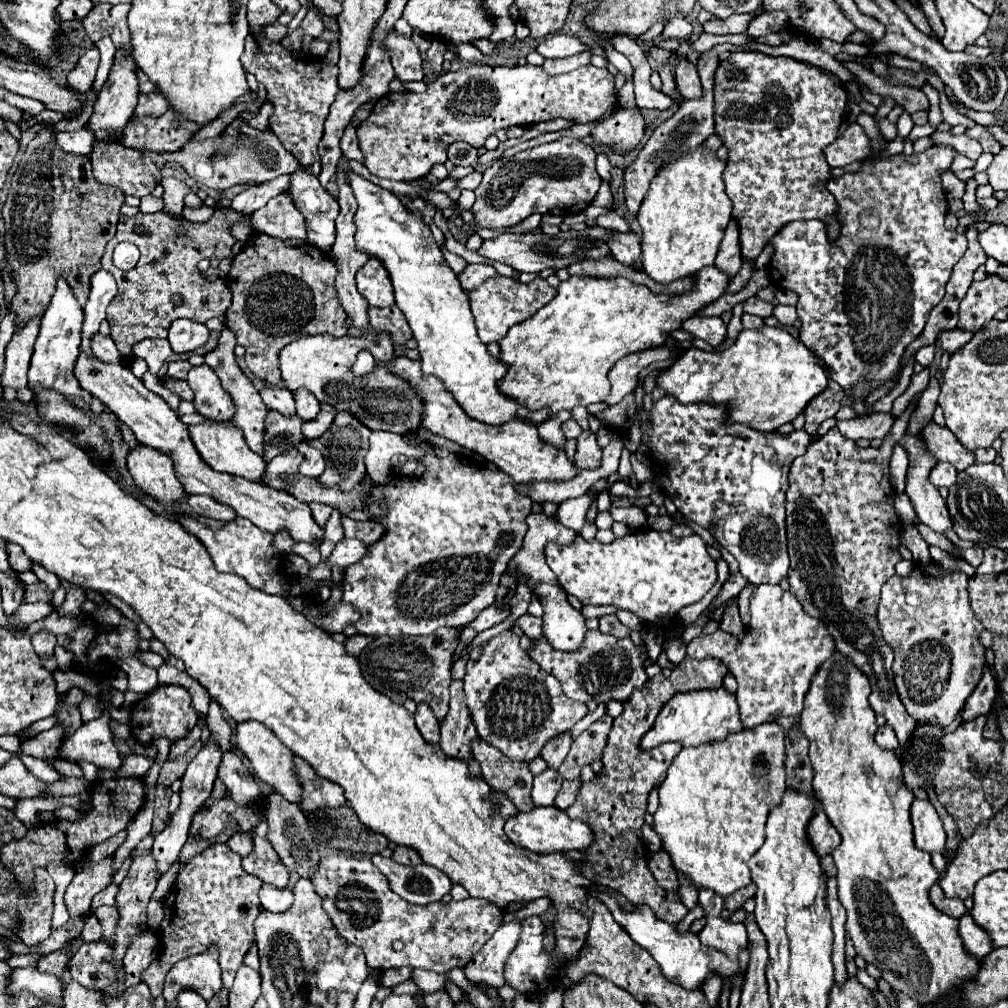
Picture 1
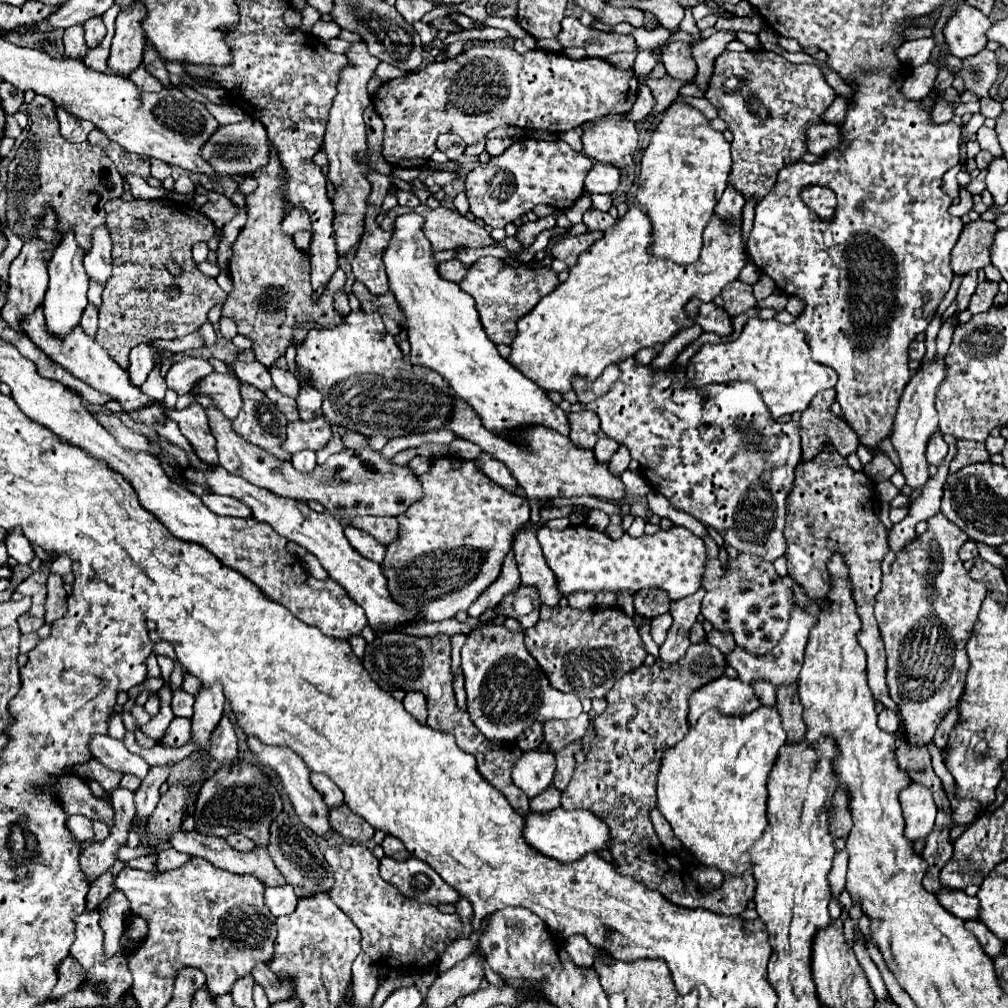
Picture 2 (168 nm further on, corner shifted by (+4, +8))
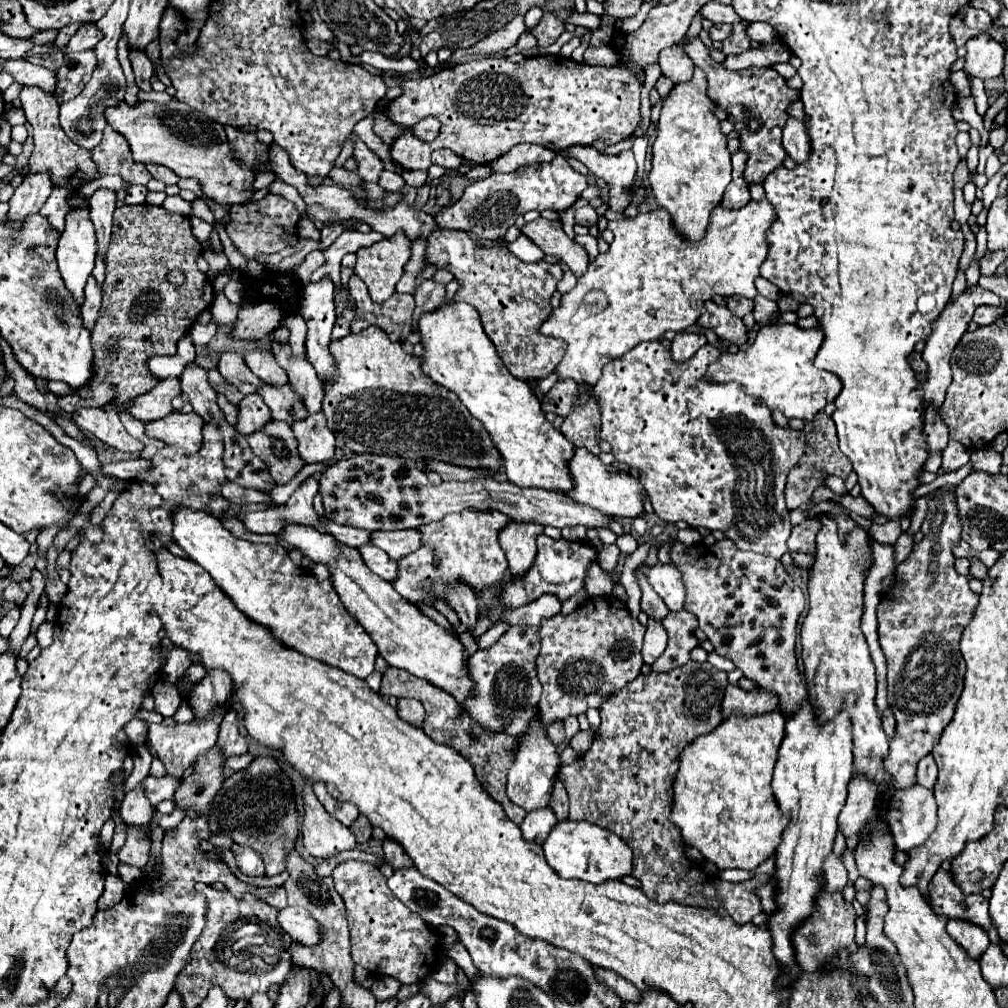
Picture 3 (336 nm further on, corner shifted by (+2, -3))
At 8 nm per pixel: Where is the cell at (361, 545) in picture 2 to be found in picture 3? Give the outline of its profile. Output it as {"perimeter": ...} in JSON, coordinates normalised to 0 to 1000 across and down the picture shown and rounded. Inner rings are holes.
{"perimeter":[[[364,539],[360,543],[356,543],[356,549],[362,557],[362,561],[376,570],[378,574],[390,578],[390,574],[394,574],[394,557],[390,557],[380,545],[372,543],[370,539]]]}

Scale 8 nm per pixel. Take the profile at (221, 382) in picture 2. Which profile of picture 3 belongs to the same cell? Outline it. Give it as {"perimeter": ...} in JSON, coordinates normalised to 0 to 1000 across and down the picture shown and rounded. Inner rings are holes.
{"perimeter":[[[251,390],[251,392],[245,392],[241,398],[239,398],[239,404],[237,404],[237,418],[235,418],[235,428],[239,432],[249,432],[257,426],[261,426],[265,420],[269,420],[271,414],[269,414],[269,406],[261,400],[259,392]]]}

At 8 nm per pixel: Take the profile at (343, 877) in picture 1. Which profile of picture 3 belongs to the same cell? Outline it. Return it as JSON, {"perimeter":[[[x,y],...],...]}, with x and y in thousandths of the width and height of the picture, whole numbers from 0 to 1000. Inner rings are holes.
{"perimeter":[[[340,854],[330,864],[332,882],[342,894],[346,926],[348,926],[348,949],[354,957],[362,959],[370,967],[384,967],[400,977],[416,975],[424,969],[436,953],[438,936],[434,926],[426,918],[402,900],[384,880],[380,866],[358,854]]]}

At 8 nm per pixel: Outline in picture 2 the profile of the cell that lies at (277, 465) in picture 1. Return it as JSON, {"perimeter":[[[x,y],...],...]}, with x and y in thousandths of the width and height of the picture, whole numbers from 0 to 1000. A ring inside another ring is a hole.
{"perimeter":[[[320,413],[307,417],[307,419],[287,419],[285,421],[285,435],[281,437],[281,446],[293,450],[297,446],[316,446],[328,435],[328,425],[320,417]]]}

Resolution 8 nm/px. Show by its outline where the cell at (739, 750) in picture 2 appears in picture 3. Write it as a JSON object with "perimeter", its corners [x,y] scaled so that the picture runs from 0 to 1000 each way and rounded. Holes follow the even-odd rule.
{"perimeter":[[[773,703],[757,709],[725,709],[703,729],[691,731],[676,749],[676,761],[668,777],[668,807],[666,814],[676,822],[682,838],[691,840],[699,852],[713,862],[751,862],[775,836],[775,828],[783,818],[783,809],[773,805],[765,785],[767,761],[771,755],[773,737],[779,729],[779,711]]]}

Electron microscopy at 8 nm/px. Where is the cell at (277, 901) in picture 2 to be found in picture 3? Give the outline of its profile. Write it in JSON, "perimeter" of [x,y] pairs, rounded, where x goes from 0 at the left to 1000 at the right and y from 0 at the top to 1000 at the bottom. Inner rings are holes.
{"perimeter":[[[283,900],[281,904],[277,904],[275,912],[291,934],[307,939],[318,936],[318,918],[301,900]]]}

